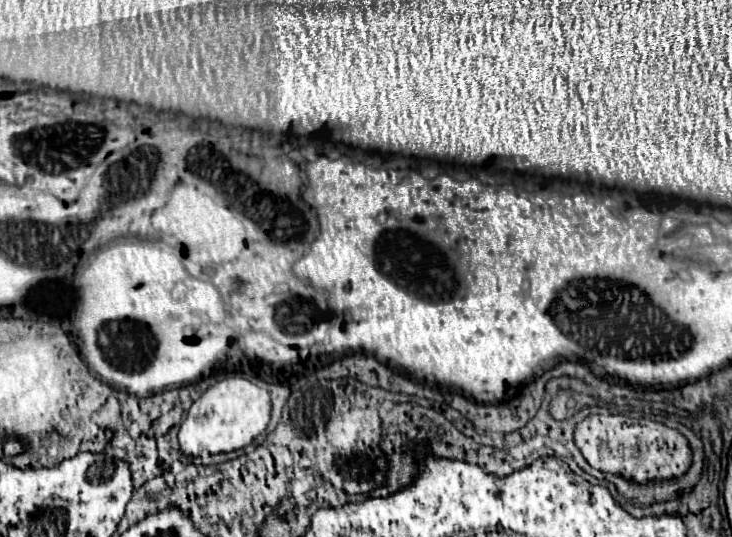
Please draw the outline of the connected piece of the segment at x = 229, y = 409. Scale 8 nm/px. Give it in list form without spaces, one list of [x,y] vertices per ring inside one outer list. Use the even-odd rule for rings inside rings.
[[[229,377],[209,387],[189,409],[179,429],[179,447],[183,455],[229,453],[243,449],[261,435],[271,419],[271,397],[265,389],[241,377]]]

